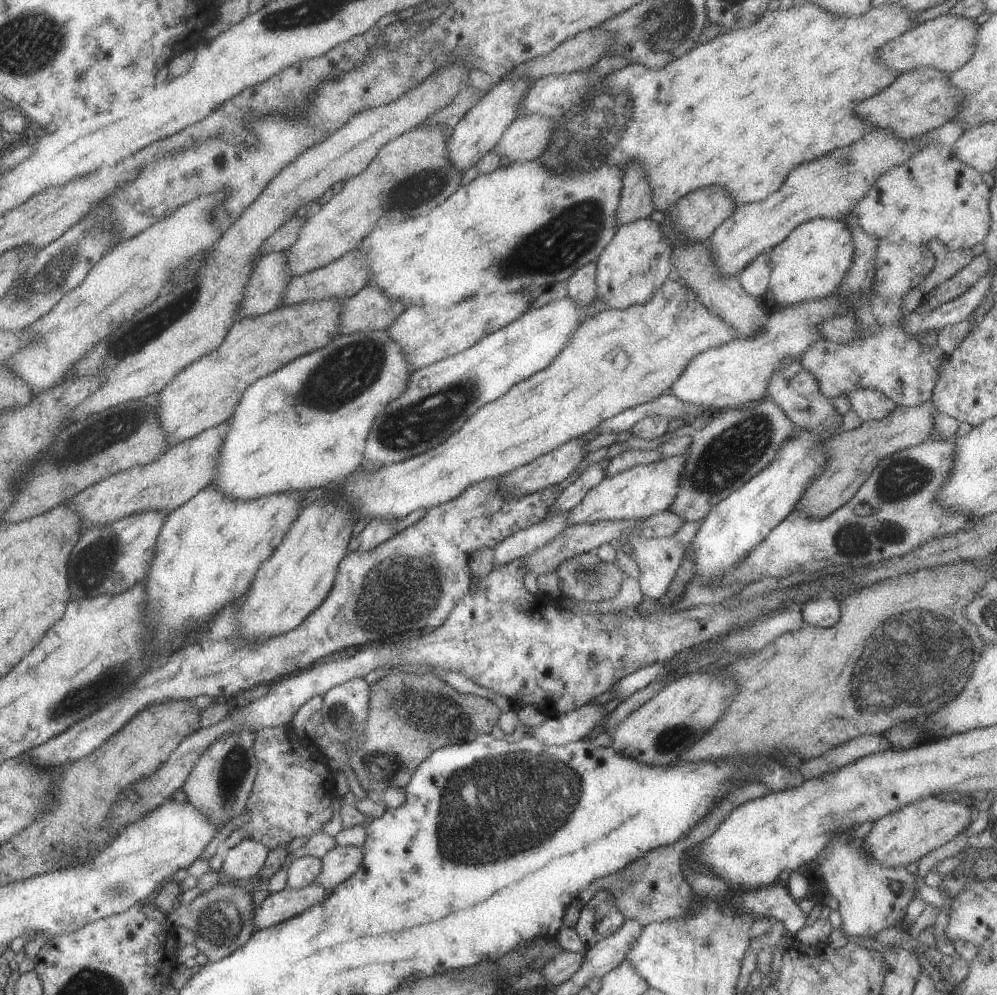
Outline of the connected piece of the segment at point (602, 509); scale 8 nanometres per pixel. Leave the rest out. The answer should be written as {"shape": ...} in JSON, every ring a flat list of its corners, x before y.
{"shape":[[687,453,656,460,651,464,635,465,626,471,604,479,584,494,569,510,568,526,597,521,642,520,670,508,678,493,679,477,686,463]]}

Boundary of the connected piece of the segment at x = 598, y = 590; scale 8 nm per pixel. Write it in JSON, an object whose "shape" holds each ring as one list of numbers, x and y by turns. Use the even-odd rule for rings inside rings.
{"shape":[[594,552,573,555,555,570,563,598,579,602,609,600,626,577,616,560,602,561]]}

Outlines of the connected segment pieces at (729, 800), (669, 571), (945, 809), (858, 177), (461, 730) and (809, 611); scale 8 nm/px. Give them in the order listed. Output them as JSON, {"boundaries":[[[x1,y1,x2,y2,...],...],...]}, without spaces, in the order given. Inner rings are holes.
{"boundaries":[[[745,784,743,788,731,792,731,796,724,796,718,805,714,806,714,810,702,819,685,838,678,839,672,845,647,851,640,859,630,862,624,869,601,879,595,879,578,894,580,903,585,904,596,892,606,890,614,896,616,907,625,919,637,919,643,926,653,921,687,916,694,901,691,887,686,883,680,867,685,850,698,845,705,837,711,835,737,805,761,797,761,794,763,794,763,784]],[[629,535,626,542,632,548,634,562,639,568,636,578,640,590,647,598,659,601,673,580,683,560,687,545,674,537,644,539]],[[932,796,916,800,876,820,862,840,862,848,884,867,905,867,909,862,917,862,928,852,939,848,965,830,971,822,971,809,959,797]],[[871,130,867,136,857,140,855,144,849,144,845,148,837,148,817,160,803,162,788,172,782,185,777,192,771,193,762,201,737,205,736,209,726,218,707,239,710,244,712,257,719,267,722,275,735,275,744,266,747,266,760,252,771,250,779,244,787,235,802,222,816,218,828,218,833,220,844,220,852,212,856,204,867,194,869,187,884,172,891,167,897,167,909,160,916,152,924,148,925,144,919,144,919,138,900,139,893,131]],[[413,670,413,674,397,672,381,678,379,684,370,688,369,710,362,736,364,740,360,741,360,746,355,751,347,753,350,768,364,791,379,792,387,787,404,787,419,764,434,750,472,741,477,735,489,735,501,714,489,699,459,693,431,671]],[[835,597,809,599,799,605,799,612,805,624,827,628,840,617,838,601]]]}

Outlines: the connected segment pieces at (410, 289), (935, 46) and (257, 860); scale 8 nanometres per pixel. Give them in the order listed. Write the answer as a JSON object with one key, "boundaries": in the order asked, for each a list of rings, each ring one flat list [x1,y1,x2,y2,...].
{"boundaries":[[[539,159,520,162,515,161,507,166,498,166,493,172,478,174,468,184,461,185,445,202,439,204,425,216,411,217,398,223,385,224,383,227,374,228,367,235,357,250,372,274,369,285,377,285,392,301,401,301,405,306,417,305,423,310,437,310,457,304,460,300,473,295,488,295,491,293,504,293,515,291,530,291,536,286,549,288,554,282,563,282,573,274,576,269,590,262,595,262,601,251,609,244,615,231,618,229,616,210,619,206,620,188,624,172,615,165,601,164,591,172,551,172]],[[946,13,915,25,892,41,886,42,879,50,879,60,898,73,914,68,931,67,946,74,961,68,974,53,978,41,978,24,974,19]],[[243,838,230,849,222,849,223,860,219,873,237,883,258,874,264,865,268,848,253,839]]]}

